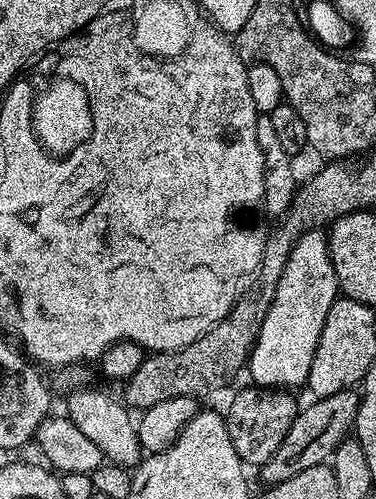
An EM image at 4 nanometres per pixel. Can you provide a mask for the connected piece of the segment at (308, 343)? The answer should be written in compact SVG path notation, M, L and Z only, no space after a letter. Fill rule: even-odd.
M322 228L311 229L289 251L285 271L281 271L281 279L277 283L277 291L269 311L259 328L255 344L251 346L249 370L256 386L265 389L281 389L295 391L295 388L306 386L309 367L313 367L313 355L317 351L317 343L321 339L321 327L325 327L325 315L329 315L329 307L333 307L335 298L340 296L337 275L333 271L333 263L329 255L329 243L326 232Z

